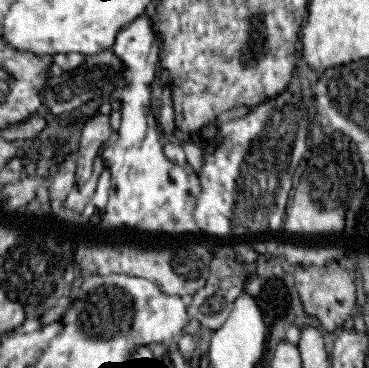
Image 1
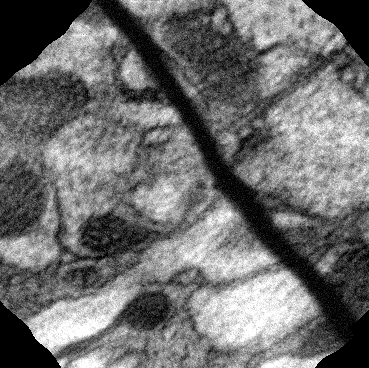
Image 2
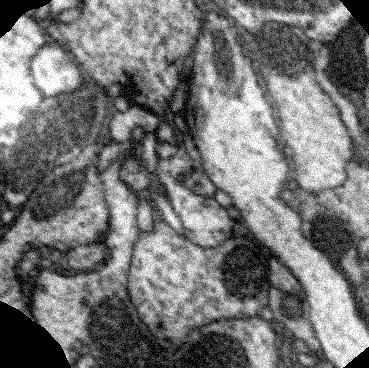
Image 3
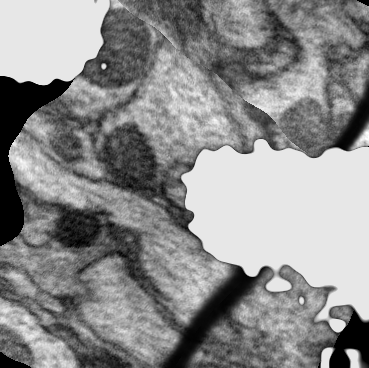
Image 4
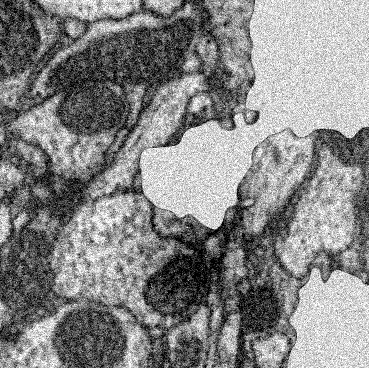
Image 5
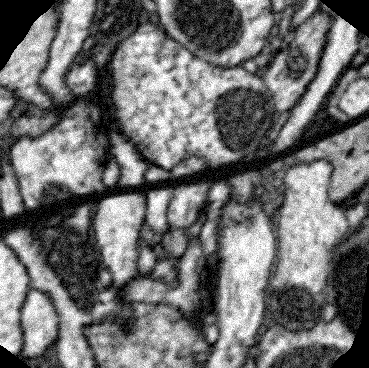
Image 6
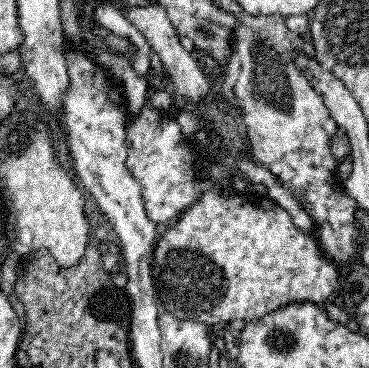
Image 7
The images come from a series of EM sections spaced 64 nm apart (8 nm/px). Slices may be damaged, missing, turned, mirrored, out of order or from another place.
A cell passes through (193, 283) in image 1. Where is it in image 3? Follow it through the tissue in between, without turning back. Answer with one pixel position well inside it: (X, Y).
(178, 283)

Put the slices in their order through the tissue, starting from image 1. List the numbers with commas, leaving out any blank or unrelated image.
1, 2, 3, 4, 5, 6, 7

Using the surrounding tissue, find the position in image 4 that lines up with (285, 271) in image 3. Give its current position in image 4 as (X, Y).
(96, 176)

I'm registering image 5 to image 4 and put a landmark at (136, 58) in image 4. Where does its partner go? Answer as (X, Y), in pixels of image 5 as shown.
(92, 318)

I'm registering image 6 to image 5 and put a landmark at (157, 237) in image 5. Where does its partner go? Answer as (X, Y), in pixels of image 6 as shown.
(197, 146)

